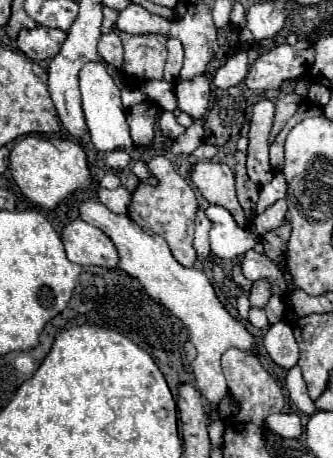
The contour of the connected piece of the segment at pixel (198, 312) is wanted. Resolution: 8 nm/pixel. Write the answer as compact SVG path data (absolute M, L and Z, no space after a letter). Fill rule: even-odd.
M99 200L83 202L79 208L79 216L85 222L93 224L95 228L103 230L113 240L113 244L117 246L119 256L121 256L119 268L123 272L127 272L129 276L137 278L141 282L141 286L145 288L145 292L153 300L161 302L171 314L175 314L187 326L191 342L197 348L197 358L193 360L193 374L197 380L197 390L211 404L219 404L227 396L227 384L225 384L225 376L221 372L221 356L229 348L239 348L239 350L245 350L245 352L257 356L259 348L255 344L253 334L243 326L241 320L237 320L235 316L231 316L225 310L225 306L219 302L215 288L209 282L209 278L205 276L205 272L201 272L197 268L181 266L173 258L167 242L159 234L137 226L129 216L111 212Z

